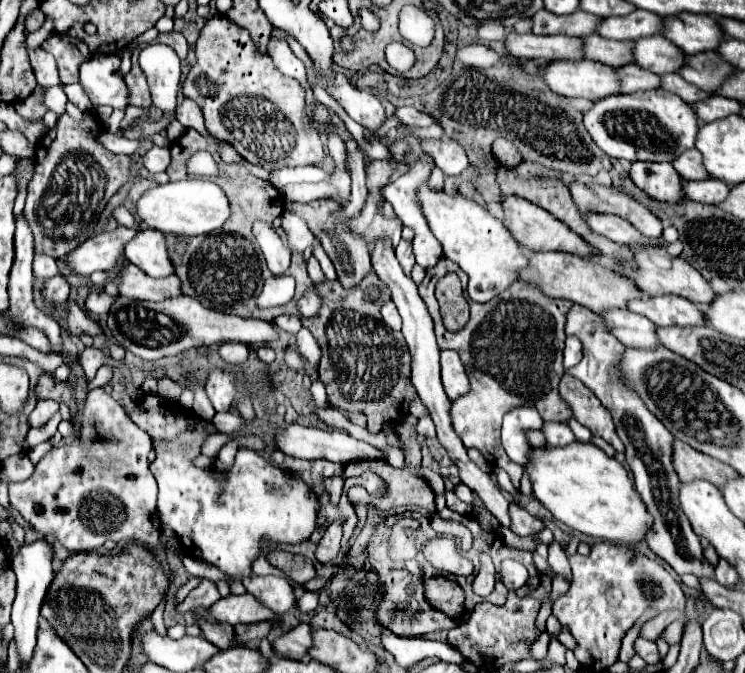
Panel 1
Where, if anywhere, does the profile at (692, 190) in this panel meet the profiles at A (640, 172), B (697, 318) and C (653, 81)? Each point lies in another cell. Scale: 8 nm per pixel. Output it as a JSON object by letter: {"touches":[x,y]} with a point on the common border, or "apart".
{"A":{"touches":[681,189]},"B":"apart","C":"apart"}

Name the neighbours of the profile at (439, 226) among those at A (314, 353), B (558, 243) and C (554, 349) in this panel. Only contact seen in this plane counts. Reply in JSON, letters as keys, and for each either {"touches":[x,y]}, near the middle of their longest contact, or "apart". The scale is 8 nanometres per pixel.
{"A":"apart","B":{"touches":[511,234]},"C":{"touches":[501,292]}}

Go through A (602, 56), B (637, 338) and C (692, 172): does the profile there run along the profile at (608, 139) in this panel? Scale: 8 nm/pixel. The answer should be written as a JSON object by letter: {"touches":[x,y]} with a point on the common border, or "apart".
{"A":"apart","B":"apart","C":{"touches":[681,153]}}

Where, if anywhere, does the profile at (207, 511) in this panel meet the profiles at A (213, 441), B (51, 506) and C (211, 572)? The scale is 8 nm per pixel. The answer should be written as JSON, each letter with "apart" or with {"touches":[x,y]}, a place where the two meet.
{"A":{"touches":[202,444]},"B":{"touches":[156,495]},"C":{"touches":[209,564]}}

